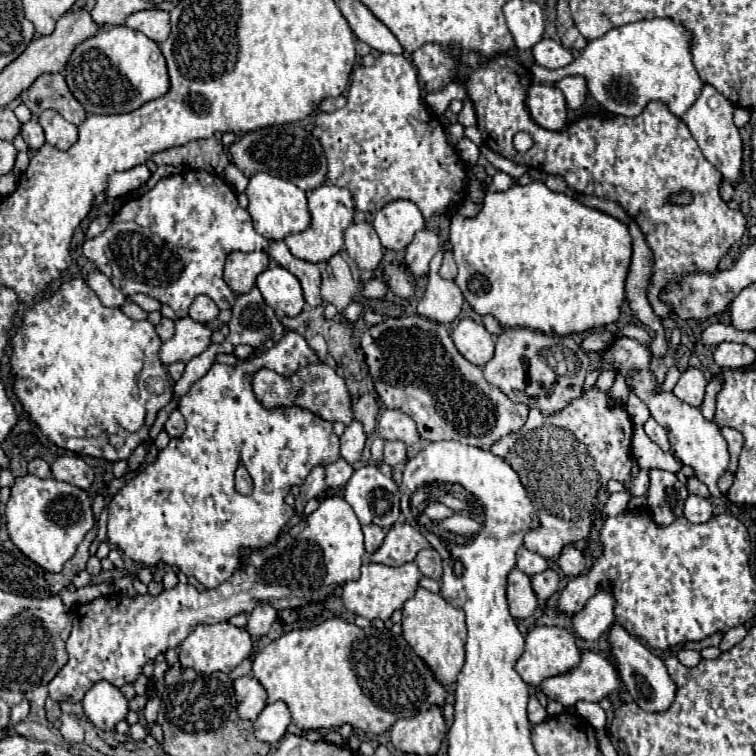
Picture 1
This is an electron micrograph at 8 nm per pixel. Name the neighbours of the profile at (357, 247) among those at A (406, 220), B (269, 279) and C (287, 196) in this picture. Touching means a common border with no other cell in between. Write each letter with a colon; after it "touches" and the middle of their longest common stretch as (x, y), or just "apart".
A: touches (378, 237)
B: apart
C: apart

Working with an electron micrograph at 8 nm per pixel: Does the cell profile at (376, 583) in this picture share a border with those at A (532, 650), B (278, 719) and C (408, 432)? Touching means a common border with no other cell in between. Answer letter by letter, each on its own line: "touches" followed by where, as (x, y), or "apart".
A: apart
B: apart
C: apart

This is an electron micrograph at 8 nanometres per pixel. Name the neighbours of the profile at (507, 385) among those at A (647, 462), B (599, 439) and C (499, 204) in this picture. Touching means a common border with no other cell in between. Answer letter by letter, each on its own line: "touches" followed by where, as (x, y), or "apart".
A: apart
B: touches (554, 411)
C: touches (537, 330)

